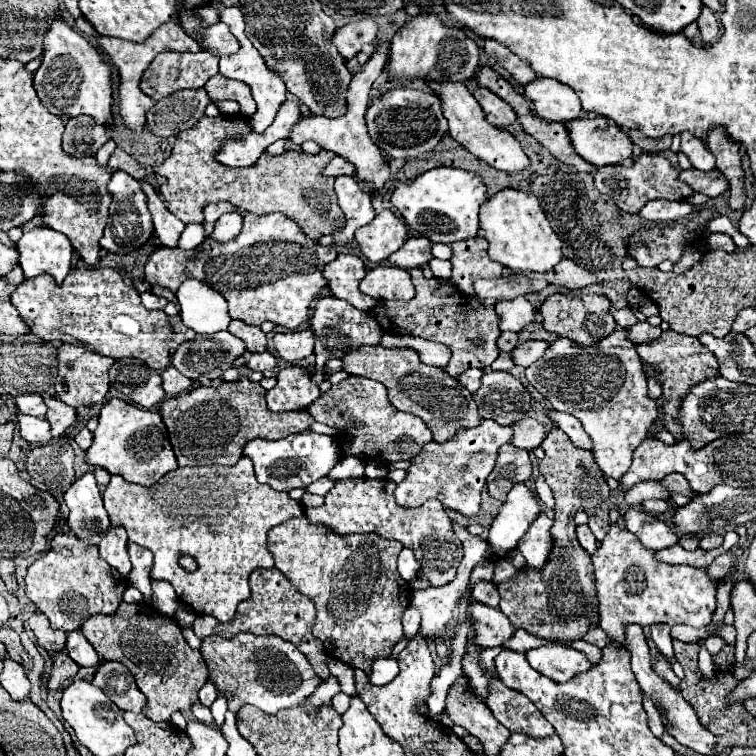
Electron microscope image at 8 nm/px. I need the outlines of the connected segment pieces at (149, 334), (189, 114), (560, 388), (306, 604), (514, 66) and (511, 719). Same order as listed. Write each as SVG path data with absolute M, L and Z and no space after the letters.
M96 268L96 270L70 270L64 284L54 284L52 276L42 274L32 280L24 280L12 294L12 304L20 312L20 318L30 326L30 332L40 336L46 342L72 342L82 344L88 350L94 350L104 356L112 358L138 358L154 370L164 370L170 362L170 346L172 328L168 316L162 310L148 312L140 304L140 294L134 290L132 284L124 284L122 276L114 268Z
M204 88L174 92L148 110L146 126L160 138L176 136L178 132L192 128L202 118L208 104L210 100Z
M616 330L594 346L580 346L568 338L558 338L554 344L548 346L548 352L544 352L540 360L536 360L532 366L526 368L526 378L552 404L554 410L568 412L582 422L584 430L594 442L596 464L600 466L604 476L620 480L620 476L624 476L624 472L632 464L634 448L640 444L638 434L624 434L624 428L650 428L658 416L656 402L646 396L648 388L640 356L636 354L636 346L626 338L626 332Z
M270 568L270 570L254 570L250 576L250 588L252 588L252 596L244 602L238 604L238 612L234 616L234 620L220 624L216 618L212 616L196 616L194 620L194 632L198 638L206 638L206 636L234 636L240 632L250 632L250 634L274 634L280 636L288 642L292 642L312 664L312 670L316 672L316 676L326 682L330 678L328 666L326 666L326 652L322 648L322 642L316 640L312 636L312 626L316 620L316 608L312 604L312 600L308 600L304 594L300 594L292 582L278 570L278 568Z
M486 40L484 52L486 52L486 56L496 58L514 76L514 80L518 84L530 84L536 78L536 72L532 72L530 64L520 60L516 54L512 54L510 48L506 48L504 44L500 46L496 40Z
M500 678L492 680L486 704L494 718L508 730L524 734L528 732L528 736L534 738L546 738L554 734L552 724L540 714L540 710L520 692L506 688Z

